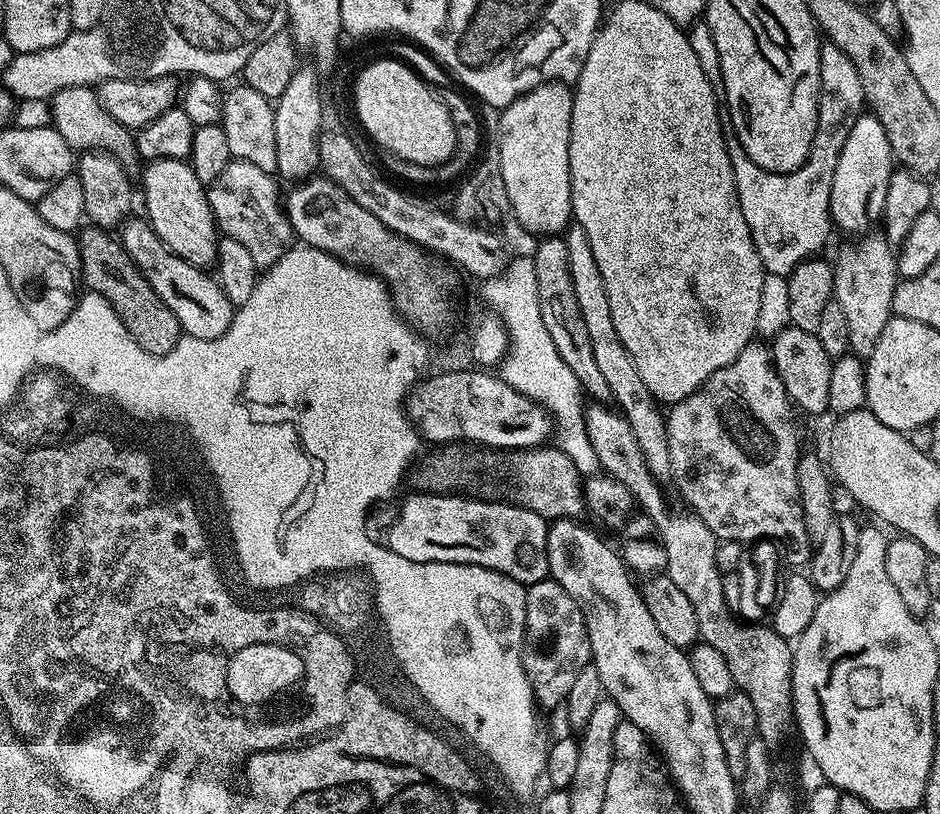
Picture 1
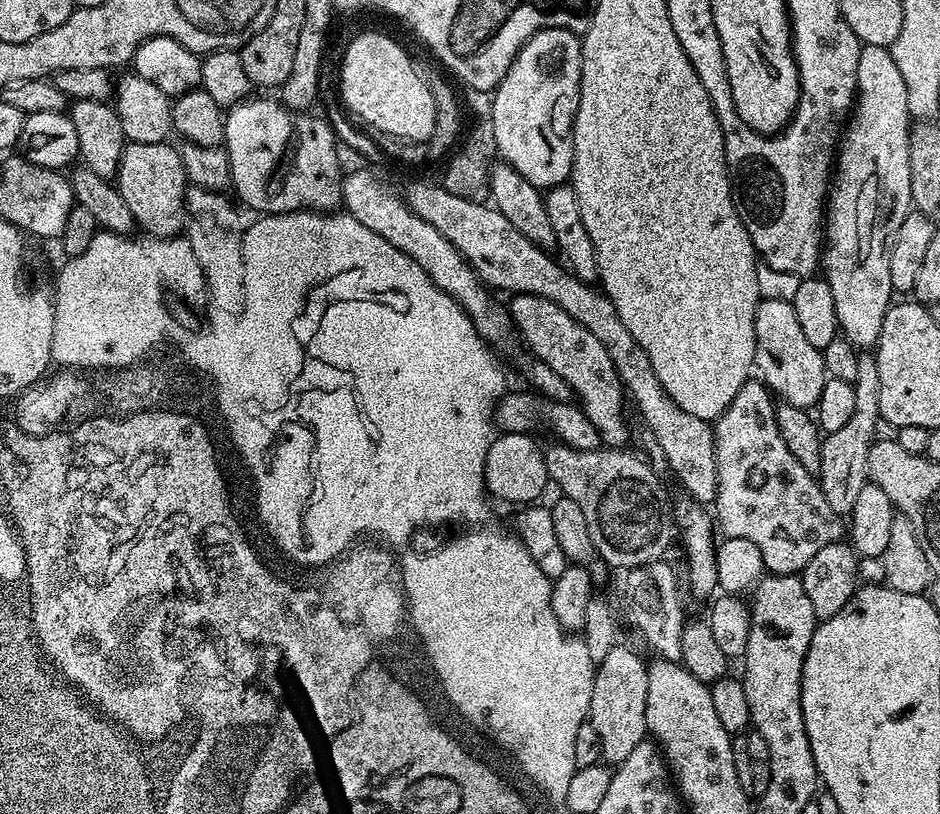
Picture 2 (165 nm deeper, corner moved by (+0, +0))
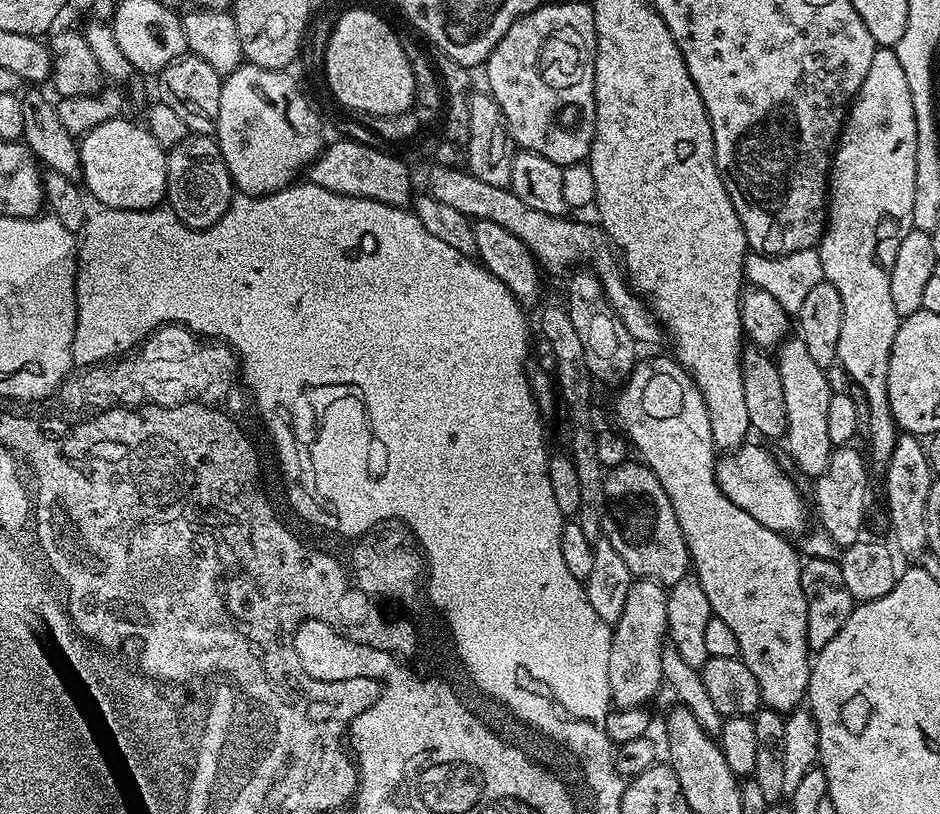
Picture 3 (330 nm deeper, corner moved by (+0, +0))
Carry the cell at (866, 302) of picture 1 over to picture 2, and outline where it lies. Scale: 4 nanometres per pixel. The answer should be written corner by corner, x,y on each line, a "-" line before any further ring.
864,354
859,357
858,376
854,383
854,415
845,422
842,430
827,433
822,439
820,470
818,479
822,494
826,494
826,502
830,510
841,518
851,517
854,501
862,486
869,483
868,459
874,441
877,439
876,423
881,423
880,403
878,402
878,366
876,357

